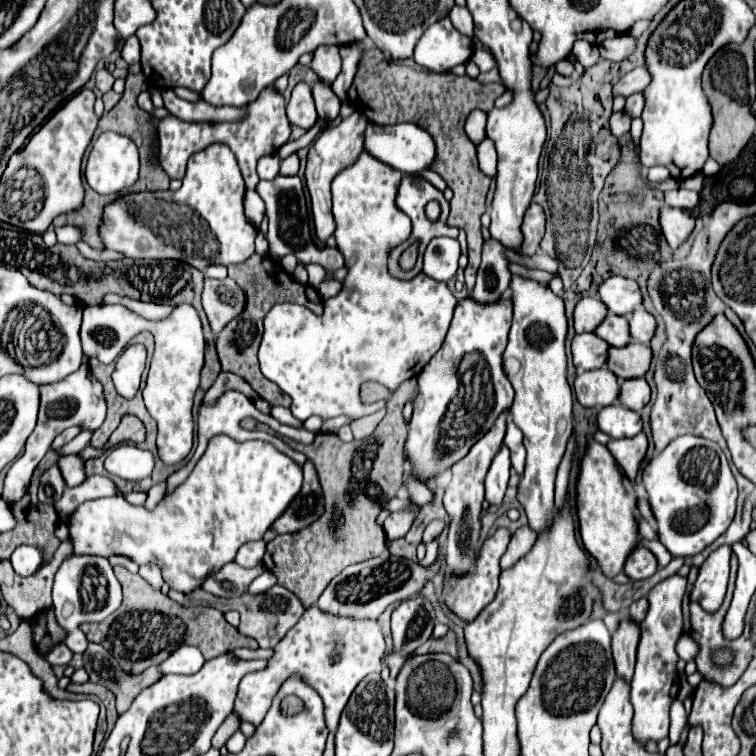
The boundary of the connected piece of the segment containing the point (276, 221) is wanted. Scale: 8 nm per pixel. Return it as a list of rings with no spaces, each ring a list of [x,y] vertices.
[[[278,175],[272,181],[260,181],[256,191],[264,199],[266,211],[268,211],[268,217],[270,217],[270,227],[268,227],[270,249],[274,249],[280,257],[292,253],[302,263],[318,263],[328,273],[344,267],[344,255],[336,247],[324,245],[320,249],[320,245],[314,241],[312,221],[310,221],[310,213],[308,213],[308,207],[306,207],[306,195],[304,195],[304,187],[302,187],[302,179],[298,175],[294,175],[294,177]]]

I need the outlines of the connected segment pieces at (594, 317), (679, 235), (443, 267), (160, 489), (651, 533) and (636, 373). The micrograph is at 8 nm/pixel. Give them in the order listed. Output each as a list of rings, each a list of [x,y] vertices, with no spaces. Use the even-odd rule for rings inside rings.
[[[584,297],[574,309],[574,329],[576,333],[594,331],[608,315],[608,307],[596,297]]]
[[[664,207],[664,211],[660,211],[660,223],[664,227],[664,237],[672,249],[678,249],[690,237],[696,225],[688,211],[672,207]]]
[[[436,237],[424,253],[424,273],[436,281],[450,281],[456,275],[460,243],[450,237]]]
[[[160,481],[160,483],[156,483],[156,485],[148,491],[148,499],[146,499],[146,503],[144,503],[148,509],[152,509],[152,507],[164,497],[164,491],[166,491],[164,485],[166,485],[166,481]]]
[[[637,515],[638,519],[638,533],[646,540],[658,540],[658,535],[655,527],[648,521]]]
[[[630,343],[628,347],[610,347],[608,351],[608,367],[620,379],[636,379],[644,377],[652,363],[650,345]]]

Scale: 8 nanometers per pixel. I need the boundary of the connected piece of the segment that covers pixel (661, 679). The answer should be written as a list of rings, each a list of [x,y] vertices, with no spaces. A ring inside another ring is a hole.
[[[672,575],[658,583],[650,593],[650,609],[646,619],[640,623],[642,635],[638,643],[638,661],[636,673],[630,681],[632,685],[632,705],[634,705],[634,719],[632,719],[632,735],[638,743],[646,745],[648,741],[660,741],[668,737],[670,727],[670,705],[674,703],[680,683],[678,683],[678,653],[676,643],[682,637],[682,599],[686,595],[688,577]]]

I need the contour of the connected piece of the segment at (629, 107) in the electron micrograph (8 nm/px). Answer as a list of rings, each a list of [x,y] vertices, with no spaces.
[[[644,91],[630,95],[628,101],[626,101],[626,107],[624,107],[624,109],[626,109],[626,113],[632,115],[632,117],[642,115],[642,109],[644,109]]]

